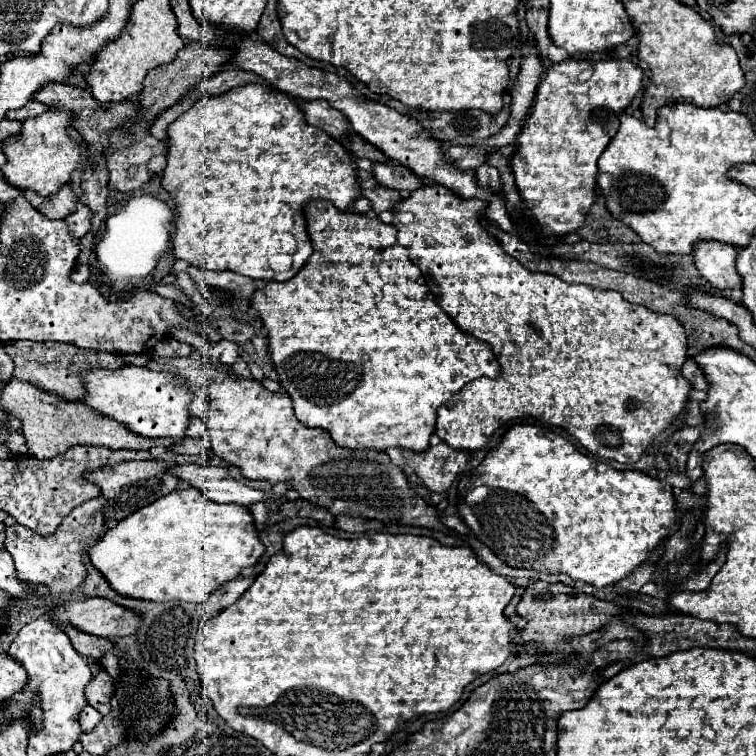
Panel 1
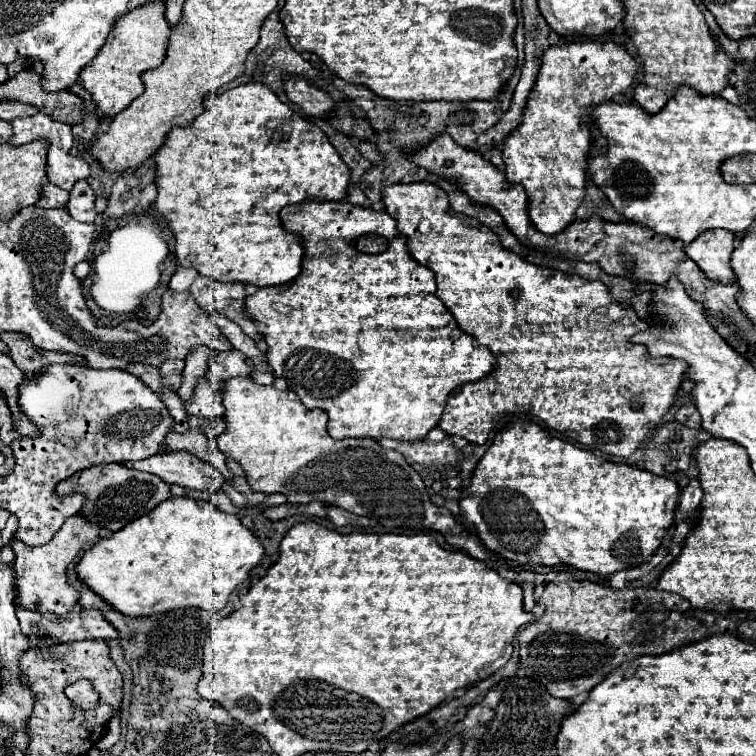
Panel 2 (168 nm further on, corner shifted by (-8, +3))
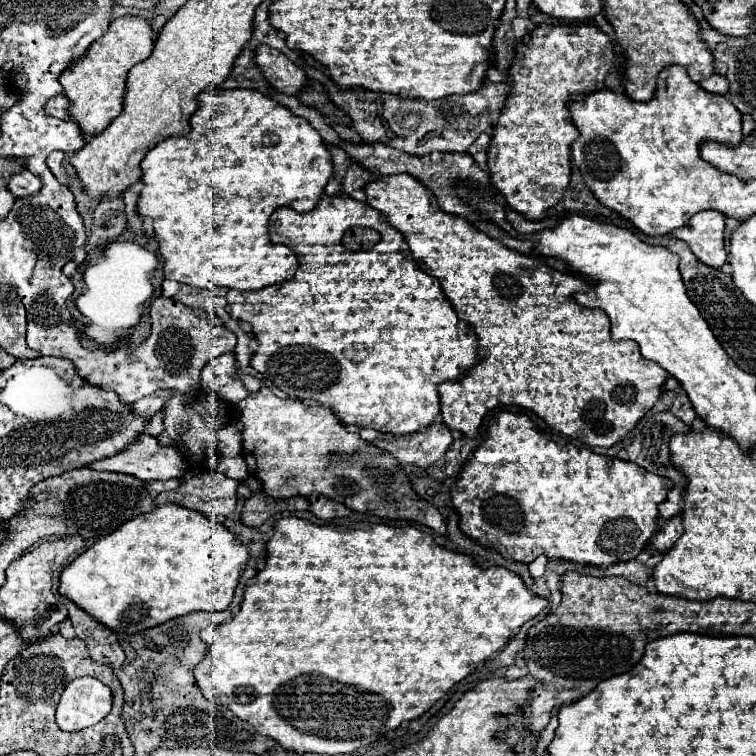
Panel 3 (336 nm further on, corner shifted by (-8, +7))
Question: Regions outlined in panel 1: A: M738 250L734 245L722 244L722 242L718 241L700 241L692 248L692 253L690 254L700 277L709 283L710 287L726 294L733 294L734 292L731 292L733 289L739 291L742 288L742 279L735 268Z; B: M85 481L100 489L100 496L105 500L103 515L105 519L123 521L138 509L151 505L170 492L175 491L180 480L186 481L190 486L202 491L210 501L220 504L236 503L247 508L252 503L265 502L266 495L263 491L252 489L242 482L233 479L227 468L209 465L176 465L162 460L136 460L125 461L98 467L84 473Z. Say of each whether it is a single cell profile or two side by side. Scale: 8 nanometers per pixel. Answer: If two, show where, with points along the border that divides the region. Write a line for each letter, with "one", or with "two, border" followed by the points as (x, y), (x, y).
A: one
B: two, border (173, 463), (167, 471), (180, 479)

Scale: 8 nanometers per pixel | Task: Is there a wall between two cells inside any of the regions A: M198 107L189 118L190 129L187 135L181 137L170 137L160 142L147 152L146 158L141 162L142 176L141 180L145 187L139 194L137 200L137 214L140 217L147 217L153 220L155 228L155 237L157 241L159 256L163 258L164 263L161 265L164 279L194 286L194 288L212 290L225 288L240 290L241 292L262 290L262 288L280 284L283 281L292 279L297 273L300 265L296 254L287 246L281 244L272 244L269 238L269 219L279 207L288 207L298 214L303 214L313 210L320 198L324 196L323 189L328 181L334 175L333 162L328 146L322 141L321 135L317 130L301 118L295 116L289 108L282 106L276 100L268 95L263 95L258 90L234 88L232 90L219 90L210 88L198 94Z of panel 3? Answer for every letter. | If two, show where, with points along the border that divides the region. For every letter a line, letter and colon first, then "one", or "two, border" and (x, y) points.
A: one

